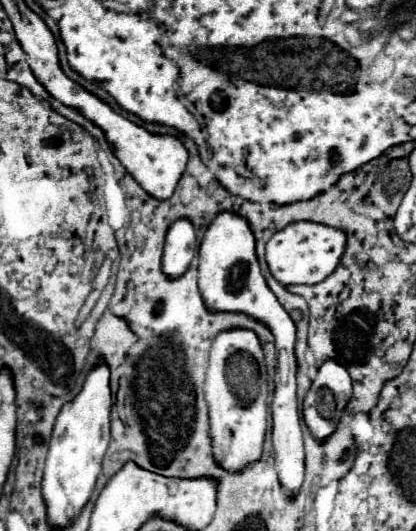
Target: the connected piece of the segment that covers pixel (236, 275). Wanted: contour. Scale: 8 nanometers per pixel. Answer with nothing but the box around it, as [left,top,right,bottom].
[198,212,304,494]

